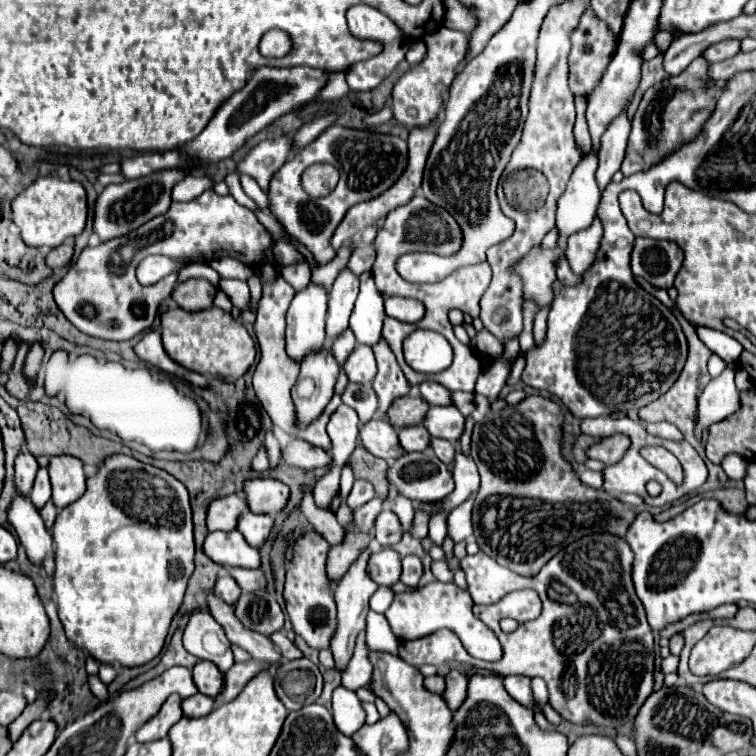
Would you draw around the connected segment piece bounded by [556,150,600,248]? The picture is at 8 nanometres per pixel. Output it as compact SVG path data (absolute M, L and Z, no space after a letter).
M590 150L574 168L566 192L556 202L556 228L558 248L566 246L566 240L592 224L596 208L600 204L600 188L596 182L598 154Z

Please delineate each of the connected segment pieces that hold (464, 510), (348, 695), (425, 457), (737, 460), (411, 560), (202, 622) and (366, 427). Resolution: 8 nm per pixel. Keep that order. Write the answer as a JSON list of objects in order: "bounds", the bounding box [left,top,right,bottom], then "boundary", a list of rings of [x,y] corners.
[{"bounds":[446,498,472,542],"boundary":[[[468,498],[466,502],[462,502],[460,506],[452,508],[446,516],[446,528],[448,528],[448,538],[452,538],[452,542],[460,542],[466,540],[472,534],[472,522],[470,522],[470,514],[472,514],[472,498]]]},{"bounds":[332,686,366,736],"boundary":[[[340,686],[334,690],[332,696],[332,716],[338,730],[346,736],[352,736],[358,730],[358,726],[364,724],[366,712],[362,708],[360,698],[354,692]]]},{"bounds":[386,450,454,502],"boundary":[[[430,450],[402,454],[388,468],[386,480],[398,494],[418,502],[438,502],[454,490],[450,470]]]},{"bounds":[722,454,748,480],"boundary":[[[728,454],[722,464],[724,472],[728,474],[728,478],[734,478],[734,480],[742,480],[746,476],[746,468],[748,468],[748,460],[744,460],[740,454]]]},{"bounds":[400,556,422,586],"boundary":[[[406,556],[402,560],[402,574],[400,574],[400,582],[406,586],[416,586],[418,580],[422,576],[422,562],[416,556]]]},{"bounds":[184,610,234,672],"boundary":[[[198,610],[190,616],[184,628],[184,648],[196,658],[208,660],[226,672],[234,664],[231,643],[224,636],[224,629],[206,610]]]},{"bounds":[358,418,402,458],"boundary":[[[372,418],[366,424],[358,426],[358,436],[362,446],[378,456],[378,458],[398,458],[402,454],[402,450],[398,448],[398,438],[396,438],[396,430],[382,418]]]}]

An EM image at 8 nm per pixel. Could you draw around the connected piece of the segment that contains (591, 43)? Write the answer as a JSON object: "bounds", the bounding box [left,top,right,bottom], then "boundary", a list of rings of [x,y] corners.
{"bounds":[570,8,612,96],"boundary":[[[588,8],[572,36],[570,88],[574,94],[586,96],[598,84],[598,76],[602,76],[606,64],[612,60],[612,42],[610,32],[590,16]]]}

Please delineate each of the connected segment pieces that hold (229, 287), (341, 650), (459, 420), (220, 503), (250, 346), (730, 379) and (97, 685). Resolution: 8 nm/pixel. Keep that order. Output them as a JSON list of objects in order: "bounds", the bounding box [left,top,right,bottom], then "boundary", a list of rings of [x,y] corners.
[{"bounds":[218,278,256,324],"boundary":[[[220,278],[218,288],[230,298],[230,302],[232,302],[236,308],[240,308],[242,320],[248,322],[248,324],[254,324],[256,312],[250,308],[248,284],[246,284],[246,282],[240,282],[240,280],[226,280],[226,278]]]},{"bounds":[330,550,378,672],"boundary":[[[370,550],[362,552],[362,556],[354,562],[354,568],[350,568],[350,572],[338,582],[336,590],[334,590],[334,602],[336,602],[336,610],[338,610],[338,616],[336,616],[336,632],[330,640],[330,652],[334,656],[334,668],[338,672],[344,672],[352,654],[354,654],[354,644],[356,644],[356,638],[358,634],[366,628],[366,616],[370,612],[370,598],[372,594],[378,590],[378,584],[374,584],[368,576],[366,576],[366,560],[370,556]]]},{"bounds":[424,406,464,442],"boundary":[[[432,406],[424,418],[424,428],[434,438],[454,442],[464,430],[464,416],[454,406]]]},{"bounds":[206,494,246,532],"boundary":[[[228,494],[222,498],[216,498],[208,504],[208,512],[206,512],[206,526],[210,532],[214,530],[224,530],[230,532],[236,528],[236,520],[242,512],[246,512],[246,502],[244,502],[244,494]]]},{"bounds":[160,306,256,380],"boundary":[[[212,306],[198,312],[188,312],[182,308],[168,308],[160,316],[160,334],[166,354],[188,370],[200,372],[208,378],[238,380],[254,362],[256,348],[252,336],[246,328],[232,318],[232,314]]]},{"bounds":[695,366,740,438],"boundary":[[[728,366],[718,378],[712,378],[698,400],[698,423],[695,436],[702,438],[702,431],[712,422],[720,422],[740,408],[738,390],[734,386],[736,366]]]},{"bounds":[88,676,110,702],"boundary":[[[90,676],[88,680],[90,680],[90,690],[92,690],[92,694],[94,694],[100,702],[108,702],[108,700],[110,700],[110,692],[108,692],[108,688],[100,682],[100,678],[98,678],[98,676]]]}]

